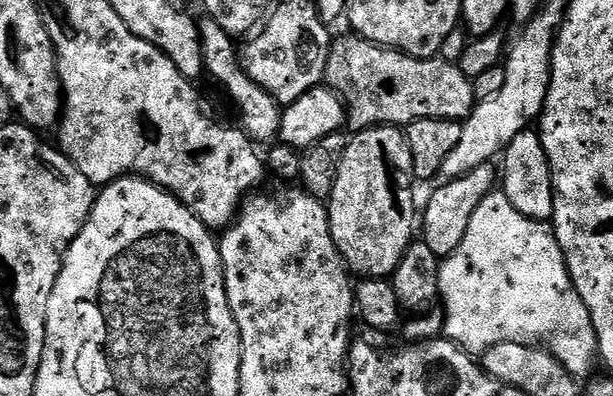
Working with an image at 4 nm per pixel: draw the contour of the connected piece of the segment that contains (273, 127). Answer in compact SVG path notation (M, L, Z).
M209 17L199 20L201 33L201 52L204 55L204 63L208 75L212 75L220 84L224 85L233 101L236 103L241 115L240 120L243 130L255 142L271 142L278 136L279 127L282 124L282 107L264 89L261 89L246 73L241 64L238 47L234 45L233 36L222 29L218 22Z

